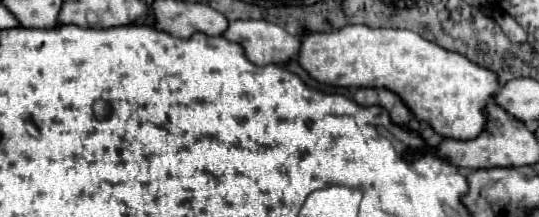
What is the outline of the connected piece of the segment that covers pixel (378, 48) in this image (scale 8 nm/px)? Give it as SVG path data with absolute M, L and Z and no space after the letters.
M343 26L335 32L317 32L309 34L301 42L299 52L301 66L319 82L331 86L371 86L371 88L391 88L391 92L403 96L411 112L433 126L441 136L455 140L477 138L487 126L487 102L495 98L499 90L499 76L493 70L487 70L479 64L473 64L467 56L459 52L445 50L411 30L393 30L393 28L369 28L369 26Z

